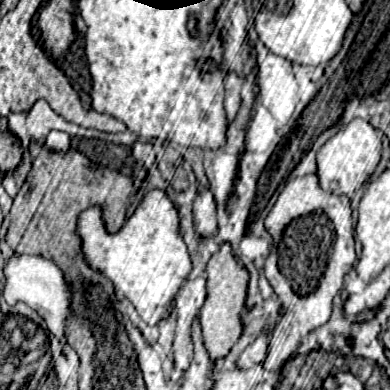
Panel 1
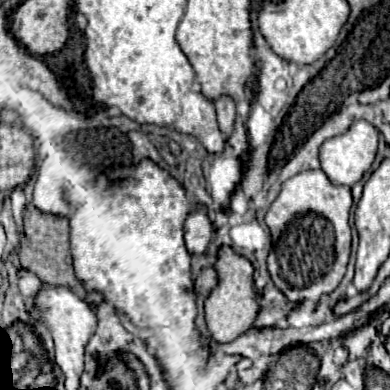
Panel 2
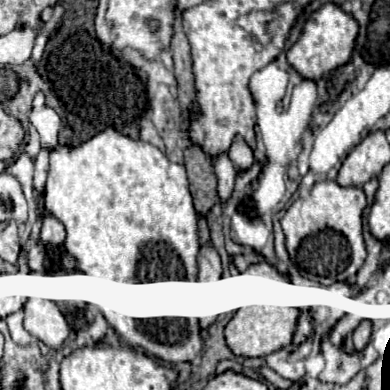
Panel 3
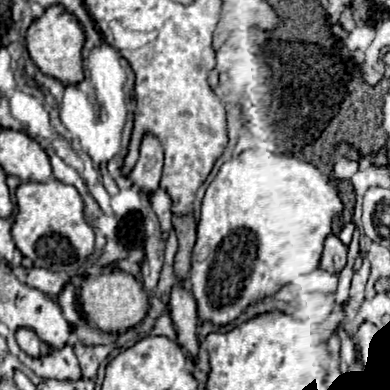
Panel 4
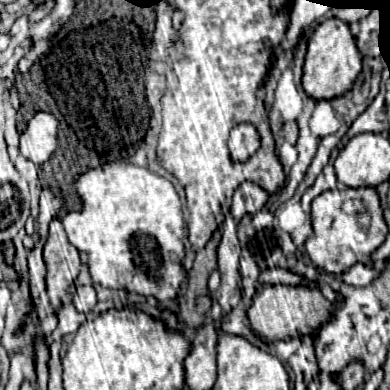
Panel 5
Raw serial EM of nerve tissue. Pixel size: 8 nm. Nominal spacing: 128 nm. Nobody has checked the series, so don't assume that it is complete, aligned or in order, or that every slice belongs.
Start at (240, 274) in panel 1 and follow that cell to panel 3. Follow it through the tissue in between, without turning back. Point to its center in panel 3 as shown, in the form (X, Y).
(264, 323)

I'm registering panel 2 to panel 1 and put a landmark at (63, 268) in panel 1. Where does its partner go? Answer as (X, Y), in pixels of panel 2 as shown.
(68, 274)

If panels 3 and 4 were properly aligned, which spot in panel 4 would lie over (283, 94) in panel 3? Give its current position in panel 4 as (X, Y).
(104, 92)

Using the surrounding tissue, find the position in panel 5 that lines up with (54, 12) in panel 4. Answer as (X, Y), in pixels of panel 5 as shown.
(333, 20)

